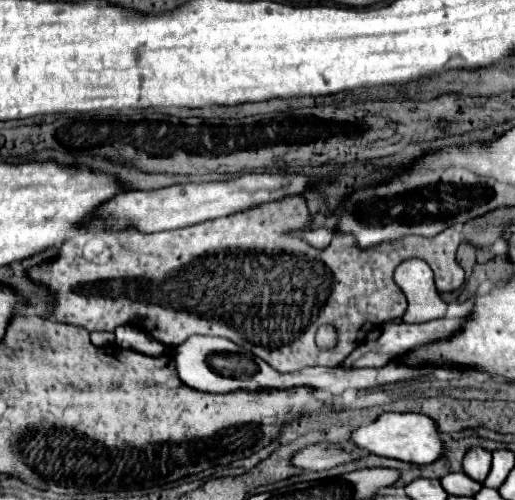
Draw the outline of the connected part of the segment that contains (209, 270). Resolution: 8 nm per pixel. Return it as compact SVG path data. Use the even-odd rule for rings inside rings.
M293 196L179 230L155 234L139 232L139 250L133 250L133 230L123 230L119 234L79 230L79 234L73 234L61 244L55 260L29 268L27 276L51 292L51 320L55 322L83 326L89 332L113 332L121 324L135 324L165 346L179 346L193 334L223 336L247 346L247 350L279 372L293 372L307 366L339 366L359 344L365 342L371 330L379 328L383 322L401 318L405 312L405 296L393 280L393 270L403 260L425 260L435 272L437 288L443 292L459 288L465 280L463 268L455 260L455 250L459 246L459 232L455 228L447 228L433 238L405 236L367 250L359 250L353 236L345 234L335 236L329 248L315 250L305 240L287 236L287 232L307 228L309 222L311 216L305 208L305 200L301 196ZM95 236L103 236L103 242L111 248L111 260L107 264L93 264L81 256L85 242ZM323 324L331 324L337 330L337 344L329 350L315 344L315 332Z

